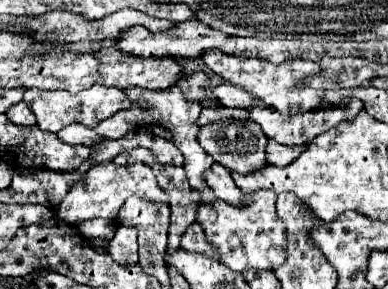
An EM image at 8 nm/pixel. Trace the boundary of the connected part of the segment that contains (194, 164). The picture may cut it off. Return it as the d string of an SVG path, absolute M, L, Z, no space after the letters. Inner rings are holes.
M127 88L123 90L123 94L129 98L131 106L121 110L121 112L115 112L111 118L103 120L99 126L95 128L87 128L82 124L71 124L57 133L57 136L67 144L93 144L93 140L101 140L101 136L109 138L109 140L117 140L117 136L125 136L127 132L133 132L133 130L143 130L143 132L153 132L153 136L161 136L161 138L167 138L171 140L185 156L185 172L187 172L187 180L191 184L191 188L195 192L199 192L201 196L201 202L203 204L213 204L217 200L215 192L209 188L207 180L205 180L205 172L215 164L213 156L207 154L201 146L199 146L199 140L197 140L197 134L199 134L199 124L197 124L197 118L199 118L199 112L201 112L201 104L197 102L189 102L183 98L181 90L179 88L171 88L169 92L155 92L155 90L141 90L141 88ZM141 96L147 104L147 108L141 108Z

